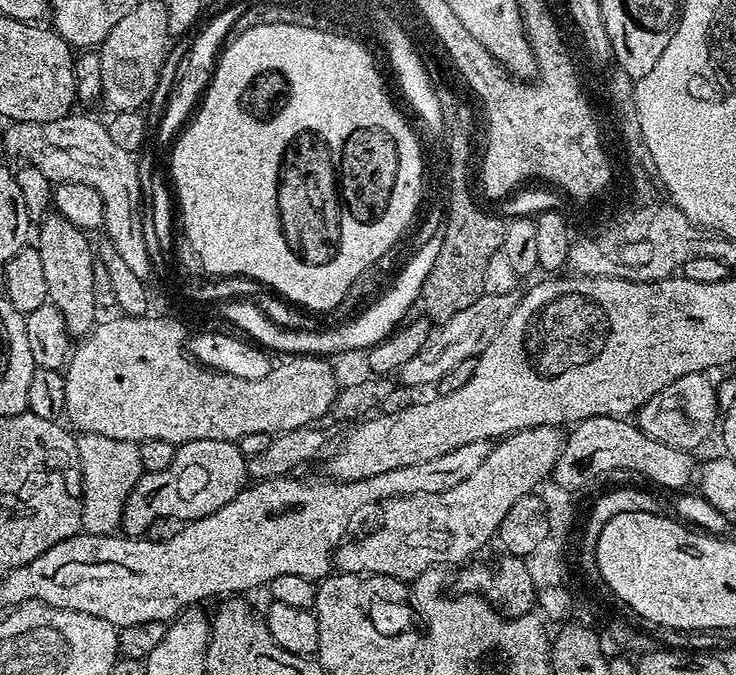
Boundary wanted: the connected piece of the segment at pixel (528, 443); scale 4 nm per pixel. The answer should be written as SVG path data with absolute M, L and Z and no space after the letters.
M538 426L537 428L524 428L505 436L493 447L491 454L466 478L466 482L458 482L458 486L450 486L450 490L442 490L434 494L414 494L413 496L393 496L383 505L384 521L380 528L373 530L369 536L356 540L353 544L341 543L334 553L334 564L340 572L354 572L369 576L390 576L393 580L401 582L415 581L423 572L435 569L436 564L463 565L471 561L472 556L488 539L495 537L502 526L502 518L518 502L518 498L533 495L536 488L545 479L551 477L560 457L560 450L566 440L561 429L556 426Z

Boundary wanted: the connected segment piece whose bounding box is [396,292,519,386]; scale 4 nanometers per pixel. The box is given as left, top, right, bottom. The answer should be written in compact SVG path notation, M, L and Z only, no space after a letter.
M483 294L471 306L460 310L439 327L439 332L418 355L410 358L396 373L397 381L404 385L437 385L441 378L455 366L473 361L480 356L482 350L494 340L495 334L502 328L514 306L519 304L519 295Z

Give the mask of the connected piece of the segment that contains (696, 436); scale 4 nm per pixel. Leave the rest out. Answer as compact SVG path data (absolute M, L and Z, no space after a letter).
M702 372L686 374L678 382L670 382L654 398L650 398L640 407L638 423L650 438L666 442L666 446L696 450L699 444L708 440L708 435L718 428L718 405L716 403L716 384L708 381L709 377Z

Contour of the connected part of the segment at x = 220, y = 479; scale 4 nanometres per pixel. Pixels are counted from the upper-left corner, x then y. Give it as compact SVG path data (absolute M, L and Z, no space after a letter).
M231 440L186 442L177 447L174 462L170 462L166 470L141 475L124 503L120 528L123 535L140 538L158 518L176 518L185 522L206 518L233 500L246 487L248 479L247 459L240 452L239 443Z

